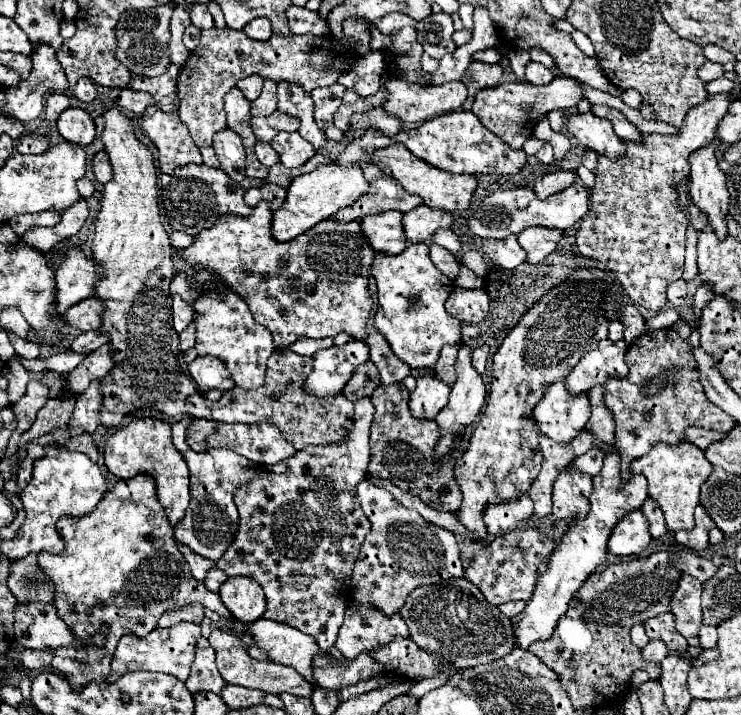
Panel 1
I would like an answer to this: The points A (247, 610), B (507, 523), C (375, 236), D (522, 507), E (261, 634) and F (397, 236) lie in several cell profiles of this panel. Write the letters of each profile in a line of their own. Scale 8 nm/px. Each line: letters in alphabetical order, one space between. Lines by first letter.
A
B D
C F
E

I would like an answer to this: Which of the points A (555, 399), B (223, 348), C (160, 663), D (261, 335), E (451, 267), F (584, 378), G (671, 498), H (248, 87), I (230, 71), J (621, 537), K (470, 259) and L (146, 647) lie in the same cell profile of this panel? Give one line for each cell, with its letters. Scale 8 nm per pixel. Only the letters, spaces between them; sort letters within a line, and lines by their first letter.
A
B D
C L
E
F
G
H
I
J
K

